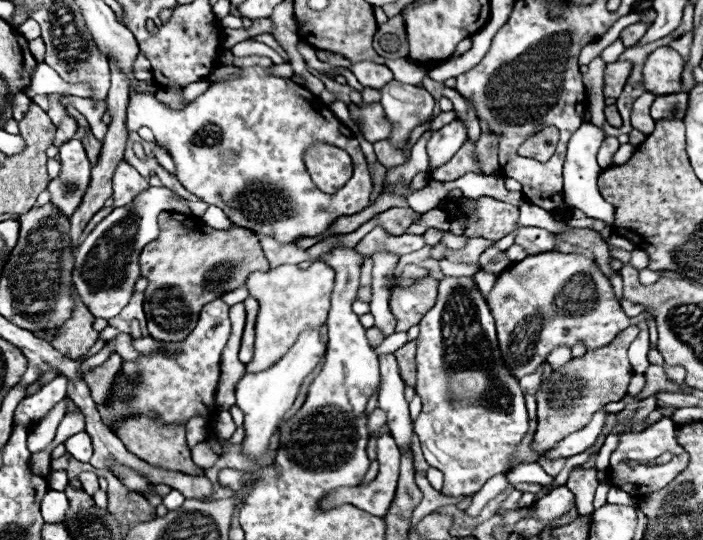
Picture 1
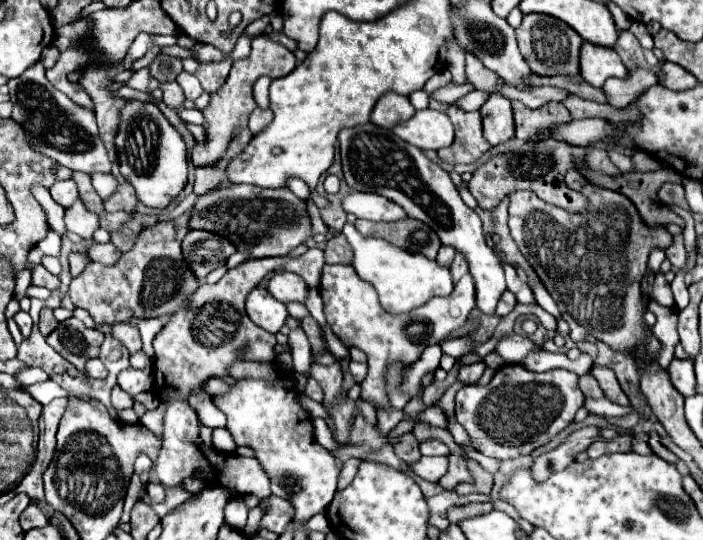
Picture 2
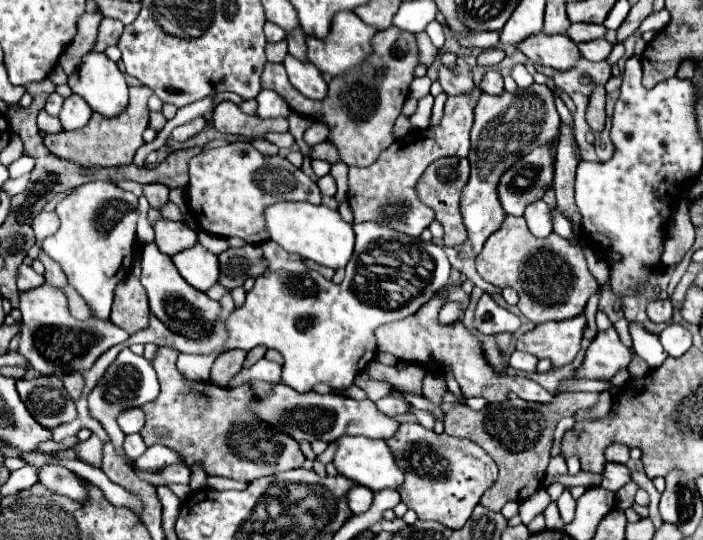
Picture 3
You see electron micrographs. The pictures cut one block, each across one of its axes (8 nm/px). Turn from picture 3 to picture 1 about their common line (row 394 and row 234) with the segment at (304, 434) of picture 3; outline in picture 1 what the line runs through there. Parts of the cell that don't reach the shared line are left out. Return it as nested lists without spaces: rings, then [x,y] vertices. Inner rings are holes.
[[[244,68],[238,78],[222,84],[212,84],[184,110],[164,108],[154,98],[154,94],[132,94],[128,104],[126,130],[136,132],[140,126],[152,128],[156,140],[170,150],[172,160],[176,164],[176,178],[188,192],[192,192],[208,204],[222,208],[232,220],[232,224],[258,234],[268,234],[282,244],[290,244],[302,236],[318,238],[318,242],[324,242],[336,236],[328,230],[336,224],[338,218],[358,214],[370,206],[373,189],[370,172],[360,144],[350,132],[350,128],[344,126],[318,96],[294,84],[290,78],[270,74],[270,68]],[[314,142],[330,142],[350,152],[354,160],[354,176],[334,194],[324,194],[316,186],[310,188],[312,178],[306,172],[302,154]]]

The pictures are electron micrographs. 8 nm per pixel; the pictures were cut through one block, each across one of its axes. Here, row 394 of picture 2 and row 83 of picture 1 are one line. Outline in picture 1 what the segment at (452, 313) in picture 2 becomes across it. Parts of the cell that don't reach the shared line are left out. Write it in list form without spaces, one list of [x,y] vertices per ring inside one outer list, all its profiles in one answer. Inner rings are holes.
[[[356,62],[352,64],[352,74],[358,78],[362,86],[370,86],[370,88],[382,88],[384,84],[394,80],[390,68],[376,62]]]

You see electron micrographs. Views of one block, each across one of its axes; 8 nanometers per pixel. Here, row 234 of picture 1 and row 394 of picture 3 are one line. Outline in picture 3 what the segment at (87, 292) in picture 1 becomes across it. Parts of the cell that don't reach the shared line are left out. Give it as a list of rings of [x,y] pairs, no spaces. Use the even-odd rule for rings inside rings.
[[[124,348],[118,358],[108,366],[108,370],[104,372],[104,376],[100,378],[100,382],[94,386],[94,390],[88,394],[88,410],[90,416],[96,418],[104,430],[110,436],[110,442],[114,444],[114,448],[122,454],[122,442],[124,442],[124,432],[118,428],[116,418],[128,410],[128,408],[136,408],[142,406],[146,402],[152,402],[160,392],[158,380],[156,380],[156,372],[150,366],[150,362],[144,356],[136,356],[130,348]]]

